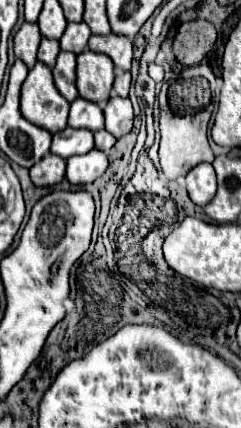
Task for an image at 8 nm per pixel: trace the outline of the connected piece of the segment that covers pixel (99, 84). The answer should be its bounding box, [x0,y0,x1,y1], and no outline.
[76,50,114,104]

